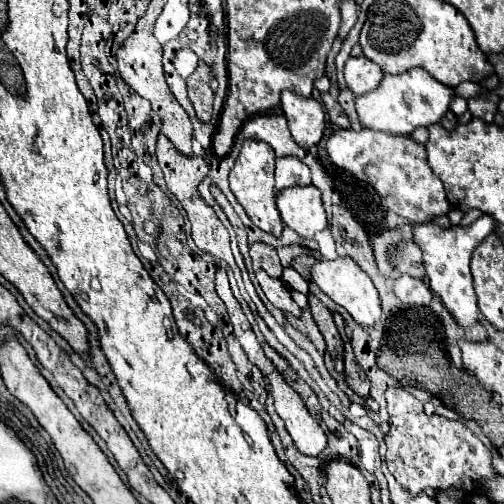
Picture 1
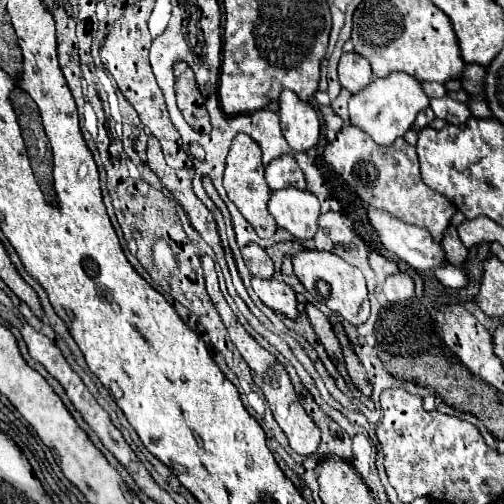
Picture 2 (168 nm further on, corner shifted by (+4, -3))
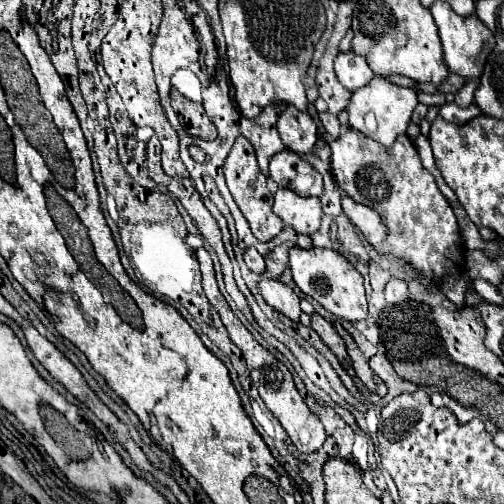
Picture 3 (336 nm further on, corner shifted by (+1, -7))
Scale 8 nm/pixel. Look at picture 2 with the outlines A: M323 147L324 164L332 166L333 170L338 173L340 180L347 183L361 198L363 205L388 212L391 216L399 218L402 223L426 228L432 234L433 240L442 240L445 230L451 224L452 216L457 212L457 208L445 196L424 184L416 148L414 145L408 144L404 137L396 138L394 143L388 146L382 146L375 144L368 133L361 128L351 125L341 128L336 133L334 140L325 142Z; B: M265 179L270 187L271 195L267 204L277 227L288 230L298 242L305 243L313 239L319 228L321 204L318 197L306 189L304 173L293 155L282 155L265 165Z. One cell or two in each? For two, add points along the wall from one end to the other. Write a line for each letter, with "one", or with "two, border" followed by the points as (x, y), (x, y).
A: one
B: two, border (305, 189), (290, 186), (271, 191)

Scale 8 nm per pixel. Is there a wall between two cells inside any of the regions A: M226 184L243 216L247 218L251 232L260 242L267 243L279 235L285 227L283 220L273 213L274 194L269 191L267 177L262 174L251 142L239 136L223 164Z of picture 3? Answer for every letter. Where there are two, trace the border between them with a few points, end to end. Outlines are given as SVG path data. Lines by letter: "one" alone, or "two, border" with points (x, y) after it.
A: one

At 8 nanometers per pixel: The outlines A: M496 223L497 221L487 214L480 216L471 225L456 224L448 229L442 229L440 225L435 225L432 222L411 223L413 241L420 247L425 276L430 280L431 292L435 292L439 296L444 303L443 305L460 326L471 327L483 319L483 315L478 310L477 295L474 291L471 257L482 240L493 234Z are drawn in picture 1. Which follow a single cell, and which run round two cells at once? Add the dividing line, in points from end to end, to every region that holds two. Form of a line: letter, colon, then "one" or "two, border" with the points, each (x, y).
A: one

